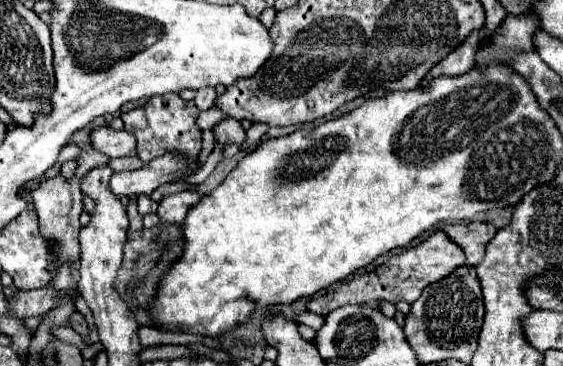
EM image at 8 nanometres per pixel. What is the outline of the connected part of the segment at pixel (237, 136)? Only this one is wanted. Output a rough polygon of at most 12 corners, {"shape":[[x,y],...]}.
{"shape":[[223,118],[213,128],[215,144],[243,144],[241,122]]}

